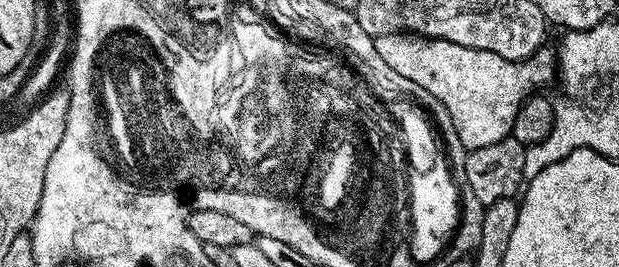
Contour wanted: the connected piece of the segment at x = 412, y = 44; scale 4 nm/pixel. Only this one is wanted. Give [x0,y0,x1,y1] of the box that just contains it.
[375,32,557,150]

